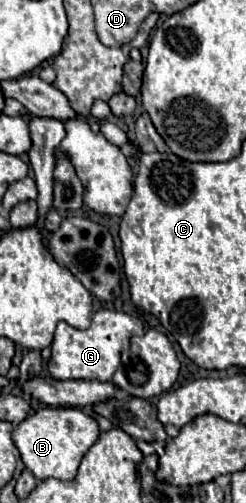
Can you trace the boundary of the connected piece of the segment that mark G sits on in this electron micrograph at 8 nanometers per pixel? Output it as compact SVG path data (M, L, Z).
M99 310L91 326L87 330L77 330L67 322L59 322L55 330L55 338L51 344L51 358L49 358L49 374L55 380L101 380L109 382L115 370L122 365L121 353L123 348L129 348L133 336L143 336L145 330L141 320L129 316L125 312L115 310Z

